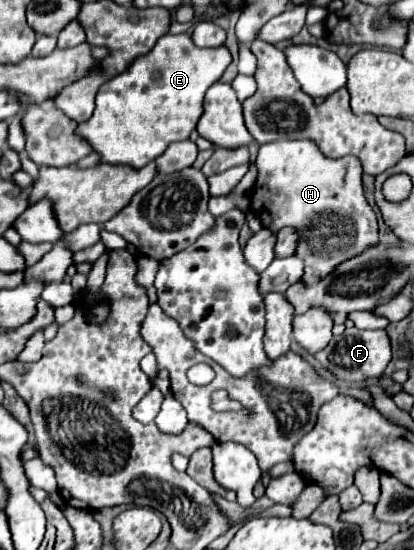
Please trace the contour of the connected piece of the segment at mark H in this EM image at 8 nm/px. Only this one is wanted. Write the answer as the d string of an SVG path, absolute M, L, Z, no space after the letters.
M311 138L273 140L261 146L255 166L259 176L251 194L251 210L273 232L283 226L297 228L301 240L295 256L305 262L303 282L321 280L337 264L379 244L377 218L361 186L359 158L325 158Z

